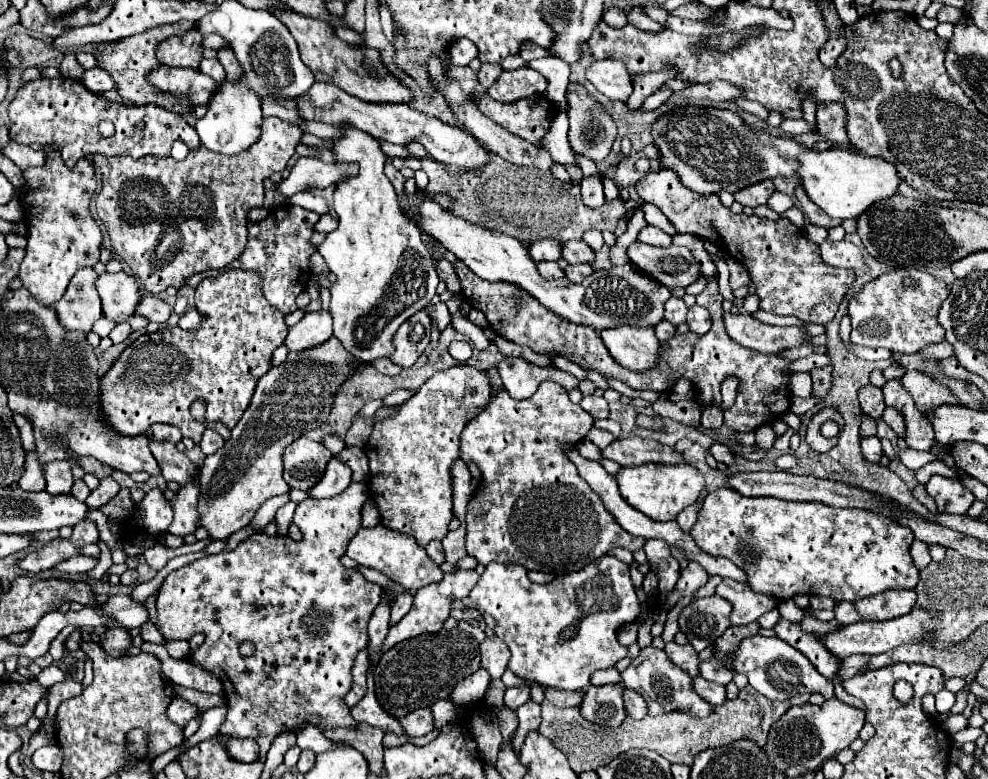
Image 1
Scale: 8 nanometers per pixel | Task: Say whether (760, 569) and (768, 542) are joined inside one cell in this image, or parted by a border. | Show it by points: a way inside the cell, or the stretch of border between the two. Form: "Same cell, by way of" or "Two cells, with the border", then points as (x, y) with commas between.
Same cell, by way of (765, 554)

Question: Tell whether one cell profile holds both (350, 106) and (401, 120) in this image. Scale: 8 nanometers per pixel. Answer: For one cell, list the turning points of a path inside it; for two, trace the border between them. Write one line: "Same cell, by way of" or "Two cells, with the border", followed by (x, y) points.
Same cell, by way of (369, 111)

